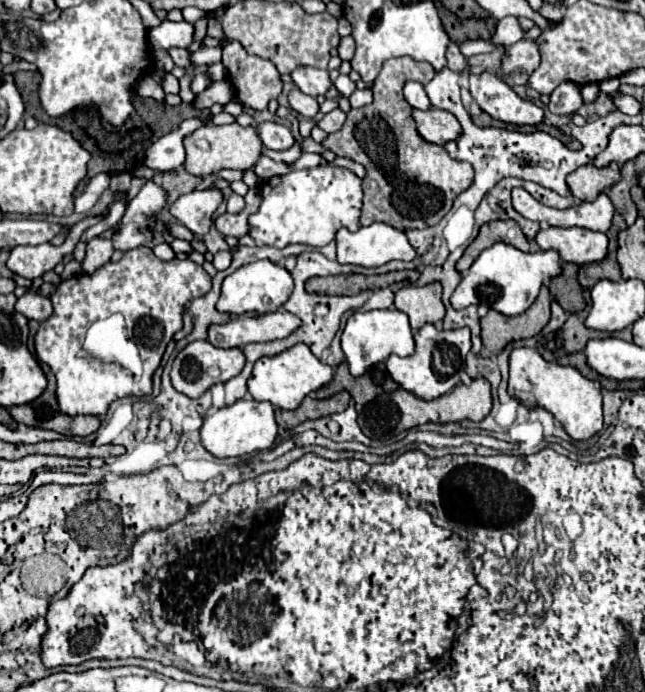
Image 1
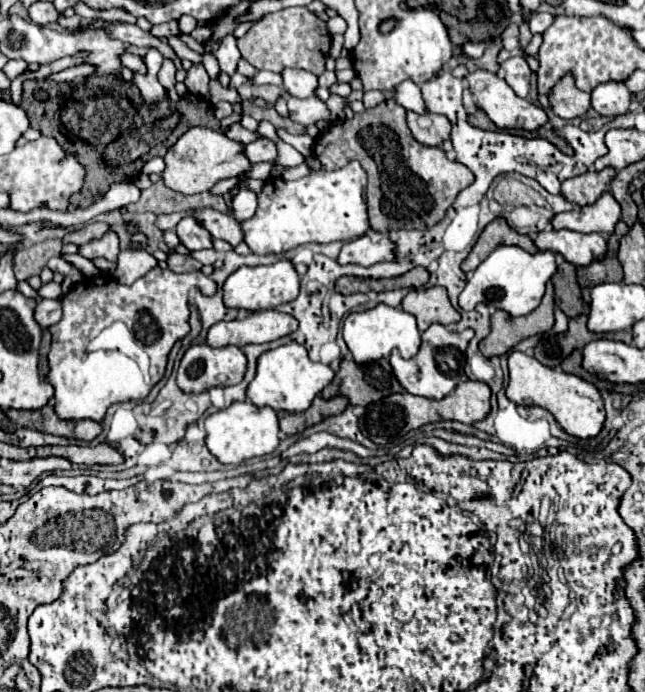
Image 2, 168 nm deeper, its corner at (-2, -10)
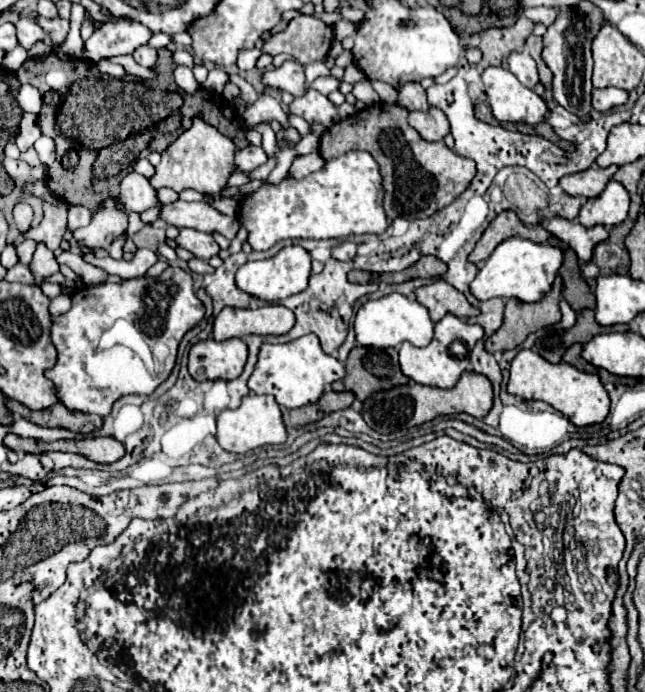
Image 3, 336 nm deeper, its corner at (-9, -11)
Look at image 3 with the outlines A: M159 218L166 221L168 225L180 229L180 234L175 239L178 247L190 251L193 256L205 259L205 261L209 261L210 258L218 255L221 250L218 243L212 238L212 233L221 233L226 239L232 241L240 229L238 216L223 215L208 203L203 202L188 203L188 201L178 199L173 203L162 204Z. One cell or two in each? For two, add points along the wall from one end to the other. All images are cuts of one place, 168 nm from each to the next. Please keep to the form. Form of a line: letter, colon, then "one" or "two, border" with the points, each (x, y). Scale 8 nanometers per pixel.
A: two, border (180, 229), (189, 227), (211, 234)

